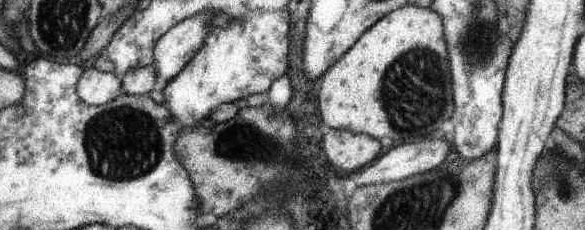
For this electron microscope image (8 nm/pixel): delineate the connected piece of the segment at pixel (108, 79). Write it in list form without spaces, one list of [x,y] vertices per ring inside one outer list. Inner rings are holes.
[[[89,65],[77,84],[77,93],[89,105],[100,106],[123,93],[122,81],[113,72],[101,72]]]

